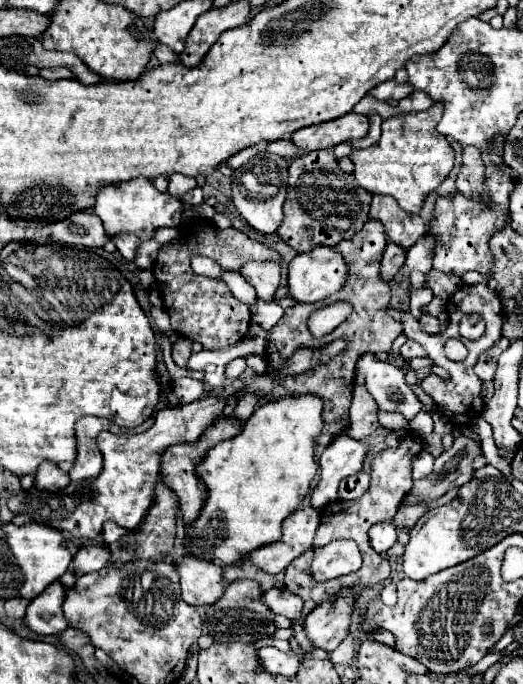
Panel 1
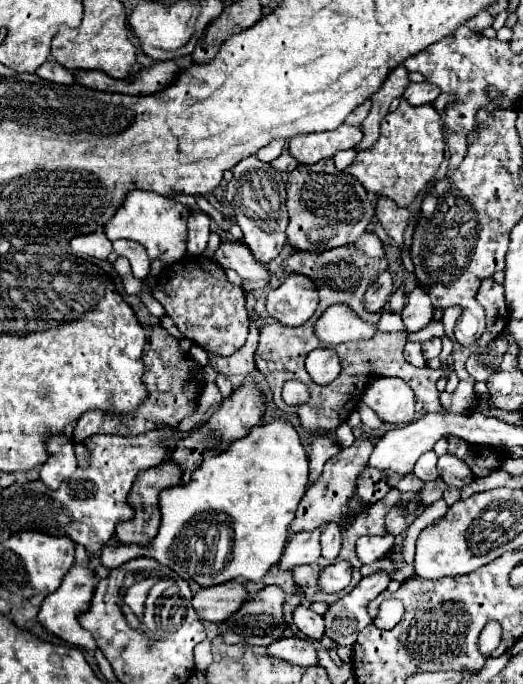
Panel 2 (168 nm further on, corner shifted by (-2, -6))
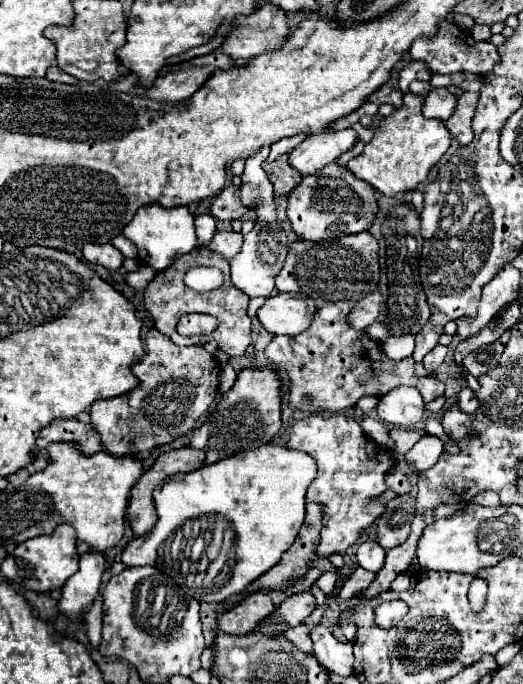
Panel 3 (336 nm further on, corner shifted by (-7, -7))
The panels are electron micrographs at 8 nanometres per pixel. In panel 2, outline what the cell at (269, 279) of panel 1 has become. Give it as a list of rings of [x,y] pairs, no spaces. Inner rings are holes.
[[[223,239],[215,251],[215,259],[221,267],[225,269],[233,269],[241,279],[251,279],[251,281],[259,281],[259,279],[271,279],[269,267],[261,265],[253,259],[251,251],[239,243],[239,241],[227,241]]]

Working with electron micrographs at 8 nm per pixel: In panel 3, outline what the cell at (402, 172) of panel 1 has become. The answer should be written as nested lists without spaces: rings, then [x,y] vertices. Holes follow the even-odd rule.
[[[402,104],[394,114],[382,118],[372,142],[366,144],[360,156],[348,162],[348,170],[386,196],[410,192],[428,178],[428,172],[450,148],[450,140],[450,132],[442,120],[424,118],[418,108]]]

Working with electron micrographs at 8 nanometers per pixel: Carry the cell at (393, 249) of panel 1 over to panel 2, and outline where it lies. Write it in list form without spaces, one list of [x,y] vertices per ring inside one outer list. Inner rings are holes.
[[[385,271],[383,275],[377,277],[377,281],[367,289],[367,295],[363,297],[363,305],[367,307],[367,311],[375,313],[381,311],[387,305],[387,299],[393,291],[393,279],[389,275],[389,271]]]

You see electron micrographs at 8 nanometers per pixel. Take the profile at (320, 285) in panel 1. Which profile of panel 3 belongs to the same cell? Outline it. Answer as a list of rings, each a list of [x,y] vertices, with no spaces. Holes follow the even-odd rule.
[[[292,294],[270,296],[258,310],[260,324],[272,334],[296,336],[308,328],[316,314],[316,302],[312,298],[300,298]]]

